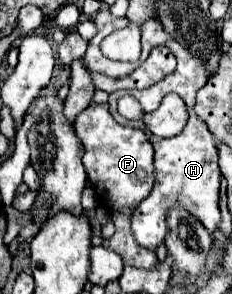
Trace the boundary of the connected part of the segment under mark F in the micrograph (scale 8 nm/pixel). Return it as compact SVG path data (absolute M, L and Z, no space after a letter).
M91 103L73 123L75 135L83 143L85 155L83 165L87 169L87 179L95 187L97 197L105 203L109 209L111 221L115 225L115 235L111 239L103 241L103 247L115 251L121 255L123 265L134 266L144 269L153 269L157 265L157 257L151 251L145 251L137 245L129 217L135 209L135 205L147 197L153 185L153 147L147 139L147 135L133 127L119 125L113 115L109 113L108 103Z

